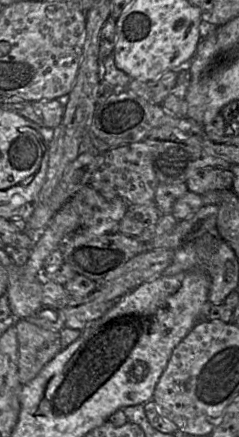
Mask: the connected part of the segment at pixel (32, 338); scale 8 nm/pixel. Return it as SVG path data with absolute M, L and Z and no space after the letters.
M26 319L16 320L18 377L22 385L34 379L61 350L59 331L40 328Z

